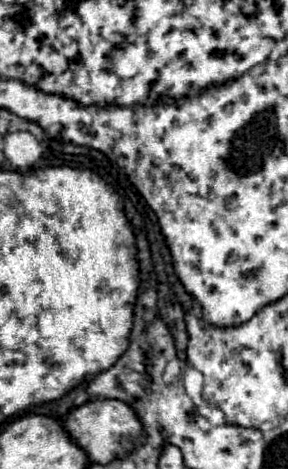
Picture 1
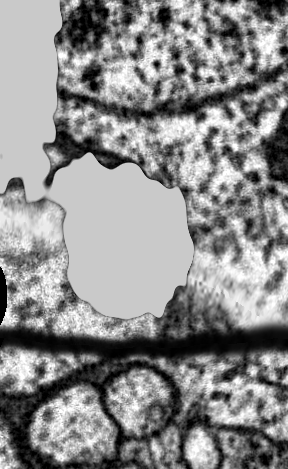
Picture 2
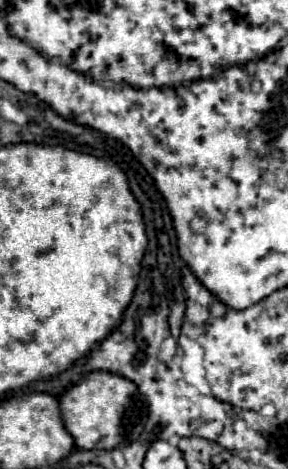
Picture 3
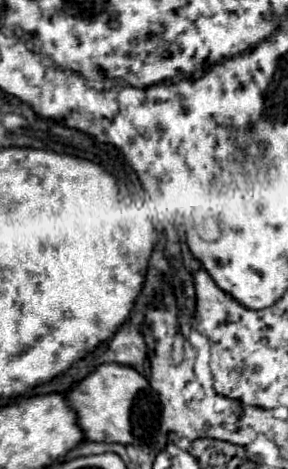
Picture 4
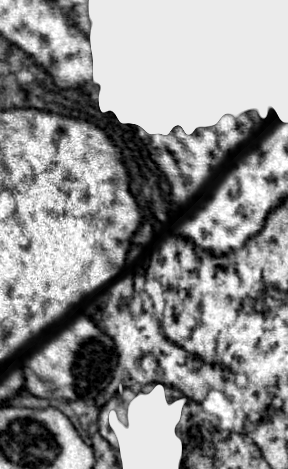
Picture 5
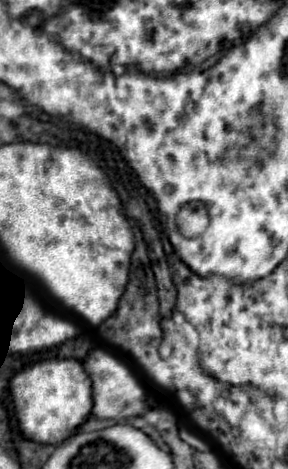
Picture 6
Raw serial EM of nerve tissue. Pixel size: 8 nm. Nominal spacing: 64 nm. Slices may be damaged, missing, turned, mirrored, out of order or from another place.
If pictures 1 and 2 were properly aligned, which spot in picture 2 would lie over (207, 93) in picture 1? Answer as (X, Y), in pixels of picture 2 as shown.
(233, 97)

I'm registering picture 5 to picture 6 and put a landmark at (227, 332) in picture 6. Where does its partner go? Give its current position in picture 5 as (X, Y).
(195, 297)

